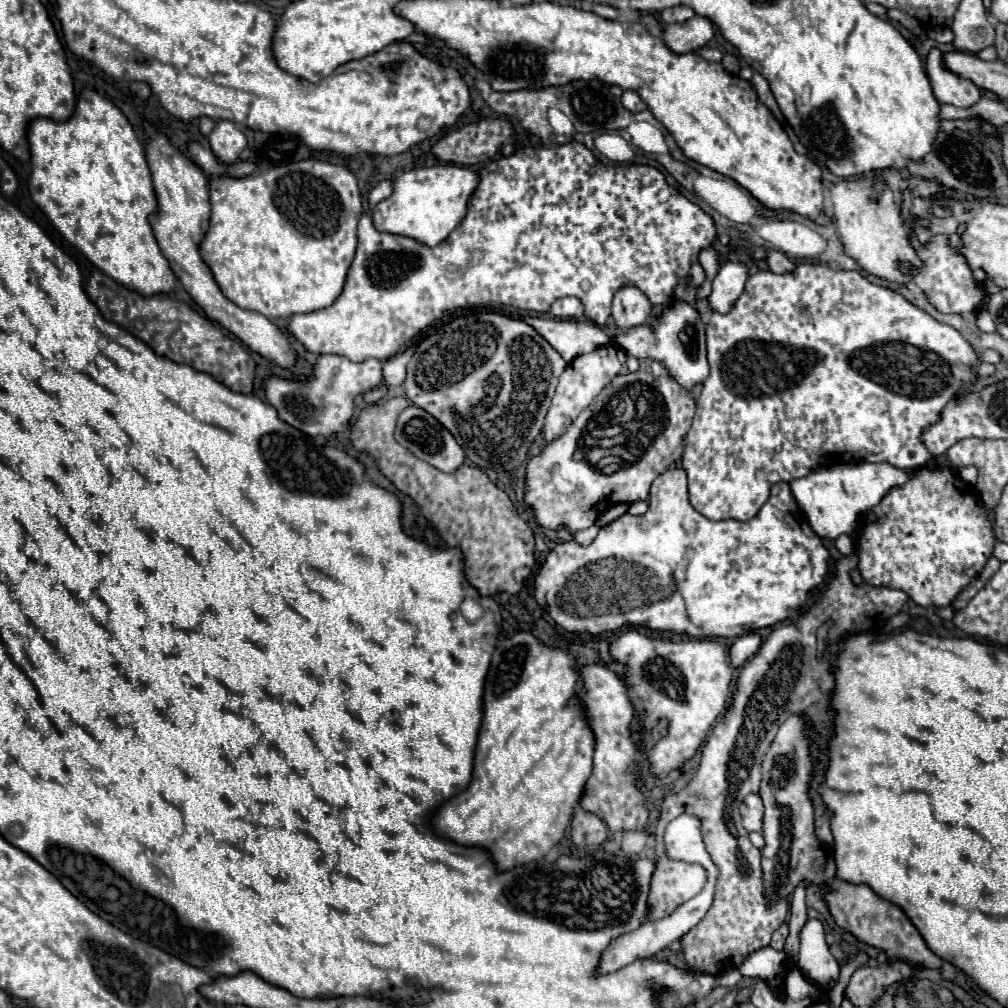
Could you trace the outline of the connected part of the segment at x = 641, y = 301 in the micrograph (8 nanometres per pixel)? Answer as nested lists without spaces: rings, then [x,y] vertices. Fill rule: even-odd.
[[[630,286],[616,292],[612,304],[612,318],[620,330],[646,324],[650,314],[652,314],[652,304],[650,300],[646,300],[642,292],[638,292],[638,288]]]

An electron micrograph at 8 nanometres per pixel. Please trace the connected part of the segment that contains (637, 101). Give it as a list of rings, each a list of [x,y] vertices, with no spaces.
[[[624,90],[624,94],[622,94],[622,106],[626,108],[626,110],[630,110],[630,112],[642,112],[642,110],[646,110],[646,104],[644,104],[644,100],[638,96],[638,92],[634,92],[634,90]]]

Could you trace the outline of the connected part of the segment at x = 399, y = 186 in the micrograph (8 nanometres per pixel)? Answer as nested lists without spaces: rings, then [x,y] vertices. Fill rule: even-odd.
[[[434,164],[428,168],[412,168],[392,182],[392,194],[376,204],[374,228],[378,232],[410,236],[422,244],[440,244],[462,222],[470,192],[478,186],[474,170],[454,164]]]

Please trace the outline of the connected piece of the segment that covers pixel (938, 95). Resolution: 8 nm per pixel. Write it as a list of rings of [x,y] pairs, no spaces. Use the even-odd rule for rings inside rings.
[[[932,48],[928,54],[926,72],[930,78],[934,98],[942,104],[970,108],[982,96],[980,90],[974,84],[970,84],[970,80],[962,80],[954,76],[954,72],[946,72],[946,68],[942,68],[942,52],[938,48]]]

